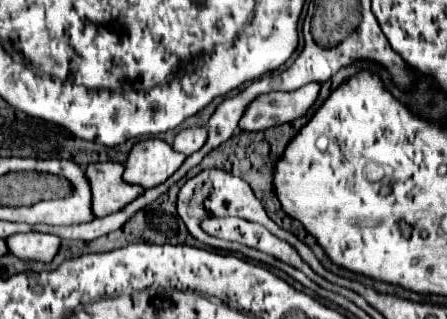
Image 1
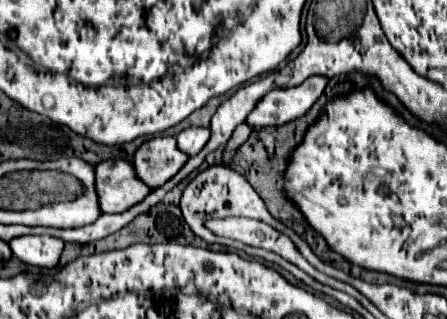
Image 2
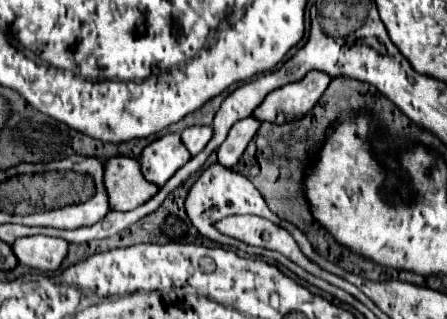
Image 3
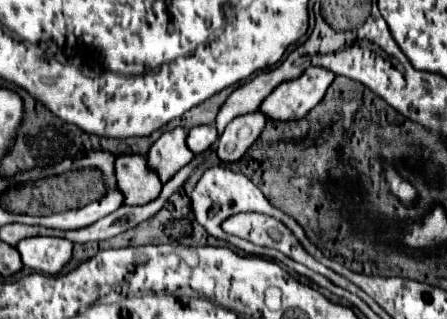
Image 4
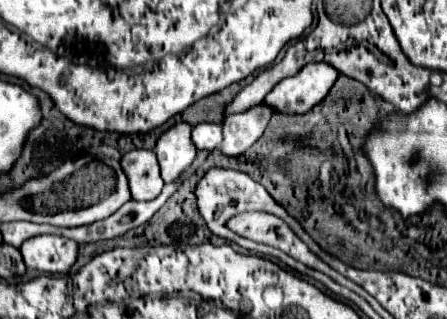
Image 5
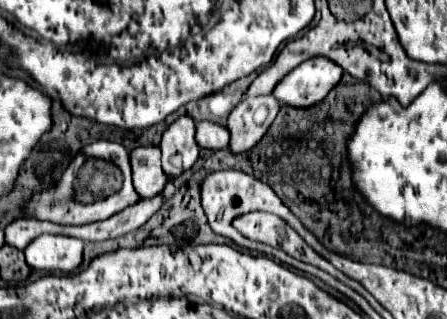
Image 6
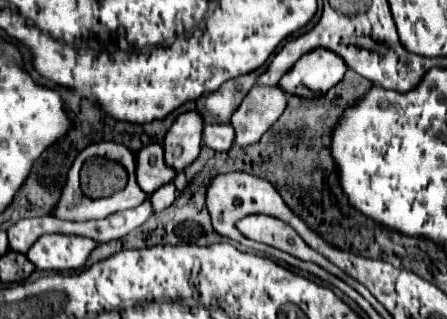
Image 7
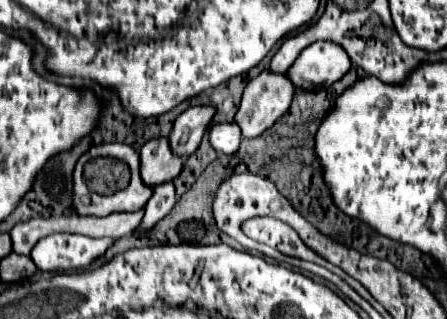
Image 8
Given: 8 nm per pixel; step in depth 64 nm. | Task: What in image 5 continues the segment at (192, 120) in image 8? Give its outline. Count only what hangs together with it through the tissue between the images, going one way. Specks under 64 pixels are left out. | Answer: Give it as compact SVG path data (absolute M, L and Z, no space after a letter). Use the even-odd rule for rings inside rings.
M178 122L168 128L156 144L156 154L160 160L160 170L164 182L174 182L196 158L196 146L190 138L192 126L188 122Z

